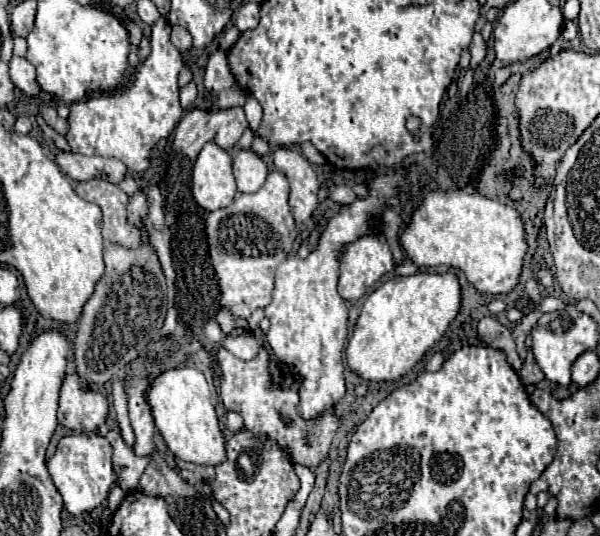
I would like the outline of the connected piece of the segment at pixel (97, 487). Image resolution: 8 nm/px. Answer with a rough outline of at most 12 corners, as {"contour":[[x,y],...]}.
{"contour":[[70,434],[48,472],[70,514],[92,512],[114,484],[112,446]]}

